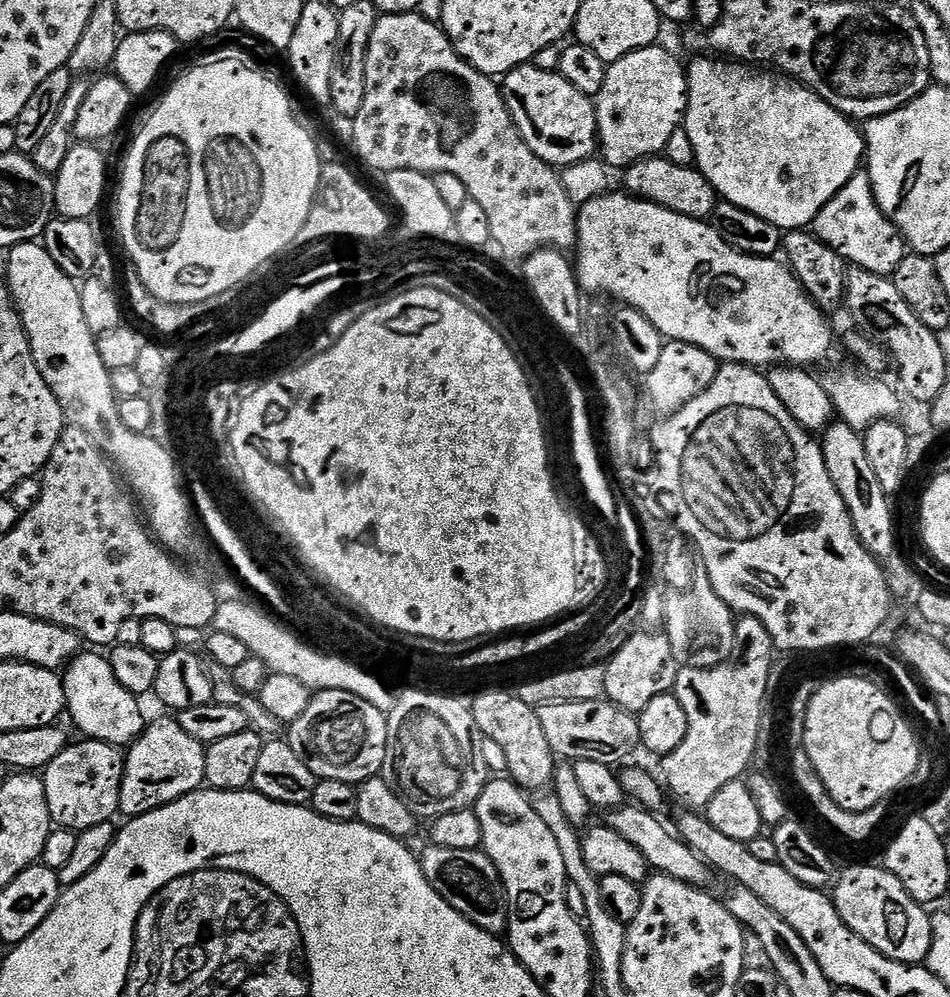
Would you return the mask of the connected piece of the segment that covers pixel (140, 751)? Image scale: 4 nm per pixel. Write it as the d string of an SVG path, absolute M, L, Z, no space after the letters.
M179 719L156 720L145 727L133 744L127 745L124 758L124 777L120 791L120 812L135 818L153 812L186 794L201 791L206 774L205 745L199 744L186 730L182 730Z

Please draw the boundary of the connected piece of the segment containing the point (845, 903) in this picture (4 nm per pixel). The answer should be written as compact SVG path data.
M856 864L844 873L841 871L830 892L832 905L838 910L842 922L846 922L858 938L870 942L870 946L886 954L886 958L894 958L894 962L903 964L923 965L930 954L932 941L929 909L910 898L906 886L902 886L888 868L876 864Z

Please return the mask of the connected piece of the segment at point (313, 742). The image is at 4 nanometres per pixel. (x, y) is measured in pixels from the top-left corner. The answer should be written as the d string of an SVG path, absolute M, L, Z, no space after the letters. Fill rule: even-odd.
M326 690L313 695L310 706L306 706L304 713L293 724L287 725L286 739L289 746L310 766L317 780L337 780L360 785L371 776L381 775L385 771L386 738L388 737L388 717L378 706L370 706L362 698L350 694L346 690Z

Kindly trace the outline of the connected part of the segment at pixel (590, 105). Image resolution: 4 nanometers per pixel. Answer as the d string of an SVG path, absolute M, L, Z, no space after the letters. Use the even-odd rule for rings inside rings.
M534 66L515 68L502 80L502 91L506 110L510 110L510 118L514 126L522 134L526 146L542 158L542 162L551 164L557 170L563 170L566 166L574 166L574 162L593 159L598 152L596 138L596 105L593 97L582 94L582 90L574 90L566 78L562 78L559 71L547 72L538 70Z

